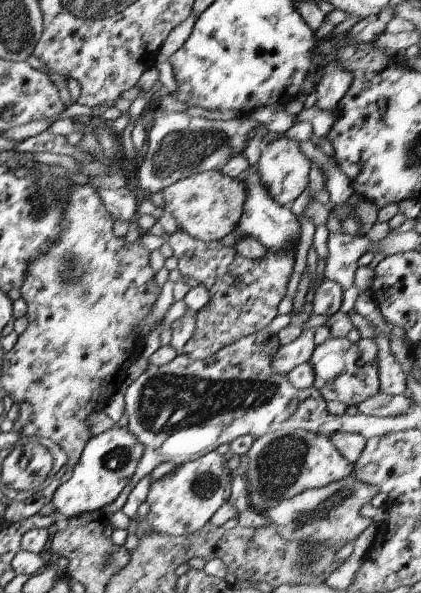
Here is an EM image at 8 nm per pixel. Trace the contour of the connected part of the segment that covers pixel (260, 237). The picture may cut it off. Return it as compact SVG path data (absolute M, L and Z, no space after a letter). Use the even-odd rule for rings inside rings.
M249 166L245 170L243 184L245 184L245 200L243 200L243 208L241 208L241 218L237 222L237 226L233 228L233 232L229 232L223 240L219 240L221 246L225 248L235 248L239 240L255 240L257 244L261 244L265 248L267 254L285 254L289 250L293 250L299 242L299 222L297 218L291 214L289 206L281 206L277 204L265 190L265 186L259 182L259 174L253 176L253 172L257 172L257 168Z

